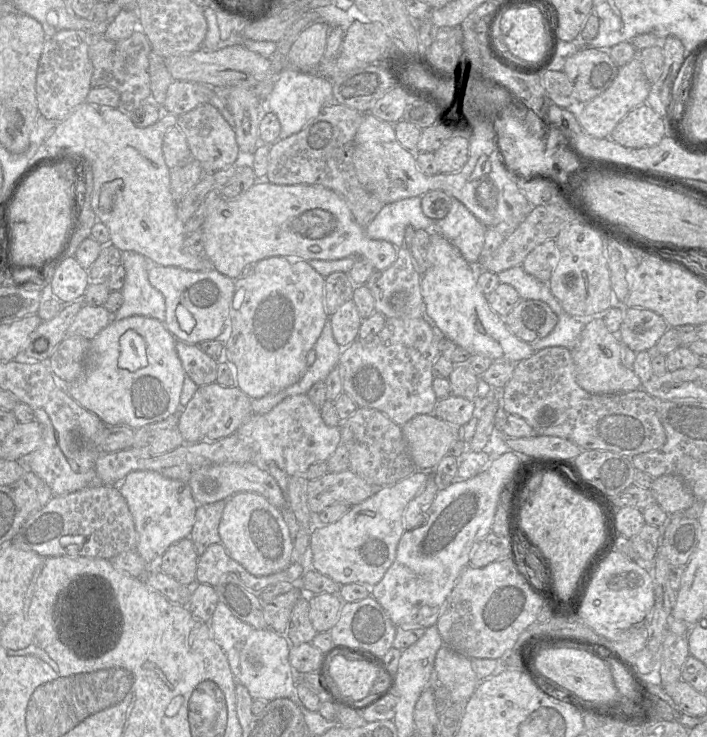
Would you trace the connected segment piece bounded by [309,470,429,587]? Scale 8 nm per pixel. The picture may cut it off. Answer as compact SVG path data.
M417 470L351 506L340 519L330 524L318 523L318 514L312 513L311 568L339 585L361 583L373 587L377 584L395 560L399 540L405 532L405 508L424 489L428 477L428 472Z

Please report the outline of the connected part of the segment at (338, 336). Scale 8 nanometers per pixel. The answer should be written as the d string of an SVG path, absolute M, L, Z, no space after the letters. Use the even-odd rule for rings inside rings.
M352 299L343 303L330 316L330 322L333 337L342 348L346 348L358 338L362 318Z

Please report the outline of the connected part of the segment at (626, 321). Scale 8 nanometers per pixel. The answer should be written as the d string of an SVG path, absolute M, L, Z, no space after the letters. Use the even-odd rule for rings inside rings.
M627 308L617 334L621 344L634 352L647 351L669 328L665 319L644 308Z

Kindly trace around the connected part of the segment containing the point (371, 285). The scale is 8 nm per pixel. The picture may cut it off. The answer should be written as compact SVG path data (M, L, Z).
M398 248L395 262L384 270L374 270L365 285L375 300L375 311L386 318L425 314L424 302L421 293L422 275L415 269L412 254L409 248Z

